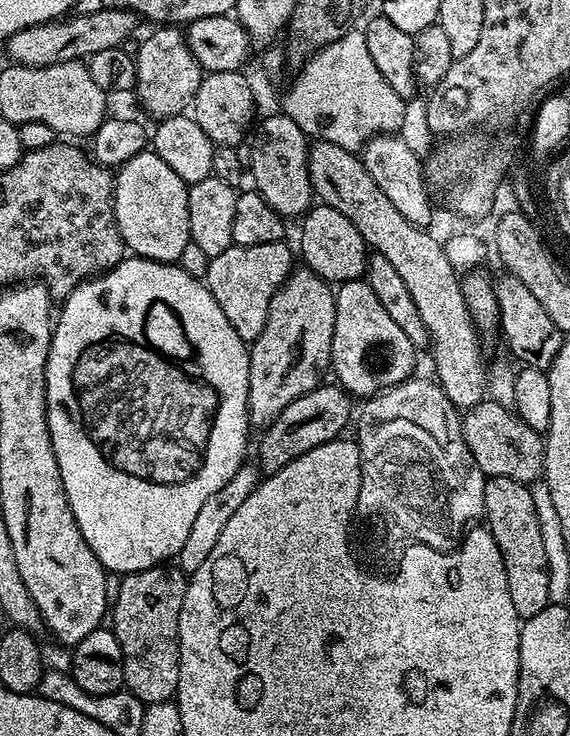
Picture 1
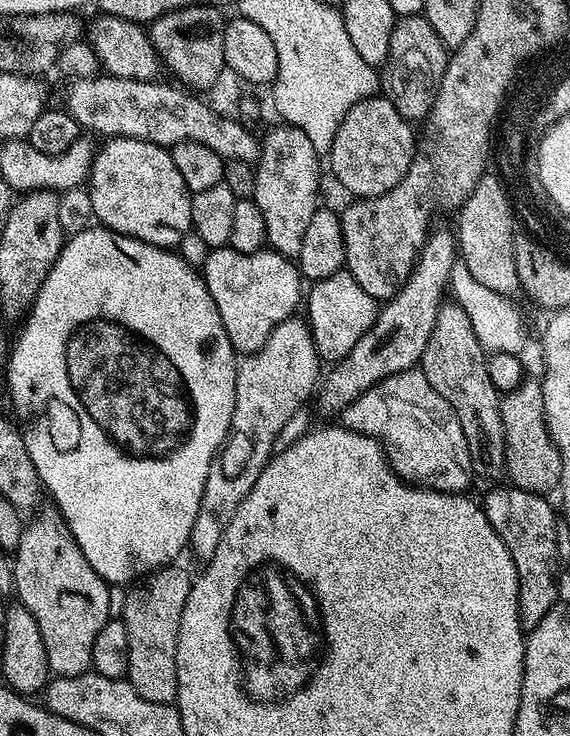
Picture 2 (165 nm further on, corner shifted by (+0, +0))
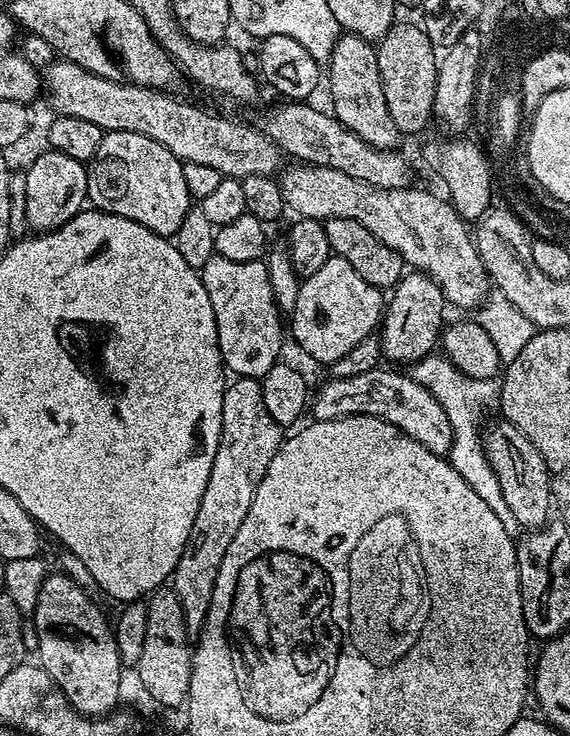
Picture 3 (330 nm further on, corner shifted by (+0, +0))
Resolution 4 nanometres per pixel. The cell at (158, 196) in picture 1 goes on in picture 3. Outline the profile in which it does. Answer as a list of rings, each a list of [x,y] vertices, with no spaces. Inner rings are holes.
[[[105,132],[102,146],[98,146],[98,154],[87,161],[88,200],[93,209],[109,212],[122,218],[130,218],[150,230],[154,234],[175,237],[178,226],[182,226],[182,218],[186,218],[190,207],[190,197],[186,190],[186,174],[184,164],[166,146],[154,142],[154,138],[146,138],[146,134],[137,132]]]

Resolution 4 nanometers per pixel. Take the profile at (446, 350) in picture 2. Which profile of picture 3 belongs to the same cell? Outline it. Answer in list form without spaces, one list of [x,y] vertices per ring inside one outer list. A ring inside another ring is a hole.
[[[497,418],[492,425],[485,427],[484,453],[492,463],[494,474],[498,474],[498,486],[502,486],[502,495],[506,498],[506,506],[510,506],[514,518],[518,518],[521,529],[531,530],[548,523],[553,511],[552,476],[546,462],[542,462],[542,454],[534,450],[534,446],[512,425],[509,420]]]

